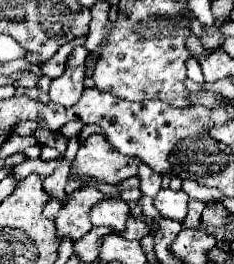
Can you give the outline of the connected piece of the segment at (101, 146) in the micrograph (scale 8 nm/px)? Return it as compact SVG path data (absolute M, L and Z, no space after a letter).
M91 134L85 146L79 148L71 170L75 176L89 174L97 180L119 184L139 172L139 158L123 156L119 150L111 148L101 134Z

